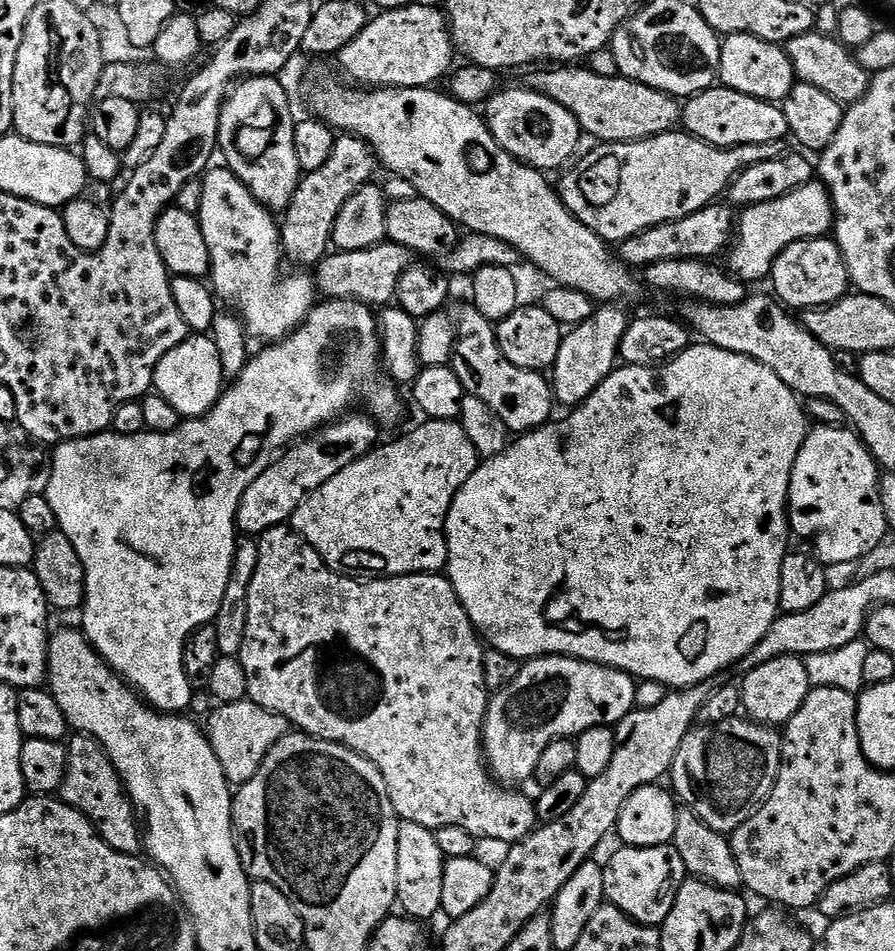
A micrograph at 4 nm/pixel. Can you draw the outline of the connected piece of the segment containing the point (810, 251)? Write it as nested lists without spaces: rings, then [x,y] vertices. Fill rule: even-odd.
[[[832,238],[794,242],[789,248],[782,250],[772,267],[771,284],[771,291],[780,303],[792,310],[827,308],[829,304],[836,303],[850,292],[848,268],[844,265],[840,247]]]

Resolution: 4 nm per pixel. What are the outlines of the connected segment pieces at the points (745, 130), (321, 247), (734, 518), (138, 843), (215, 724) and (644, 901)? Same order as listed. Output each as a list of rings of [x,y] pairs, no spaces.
[[[723,86],[707,88],[682,104],[682,128],[715,148],[737,148],[739,144],[780,144],[789,139],[788,123],[779,103],[750,97]]]
[[[340,134],[336,137],[334,154],[330,154],[326,166],[307,173],[294,190],[292,201],[282,213],[280,224],[280,247],[284,249],[287,263],[292,266],[315,266],[329,255],[333,247],[332,235],[334,222],[338,222],[338,213],[342,206],[358,194],[362,185],[369,183],[378,169],[376,153],[355,134]]]
[[[703,342],[693,343],[691,346],[678,353],[675,358],[659,366],[650,368],[637,368],[635,366],[620,366],[604,379],[590,394],[590,398],[583,404],[571,409],[567,413],[565,420],[559,418],[543,424],[541,428],[536,428],[532,432],[525,432],[517,435],[508,445],[508,449],[502,454],[485,459],[466,478],[466,486],[458,490],[454,498],[452,508],[448,511],[446,526],[444,527],[444,537],[448,540],[448,566],[446,575],[448,581],[454,586],[466,614],[472,619],[472,625],[476,628],[477,633],[491,647],[502,650],[502,654],[510,654],[521,662],[527,662],[537,656],[573,656],[576,660],[585,660],[595,664],[604,664],[608,668],[617,668],[623,672],[628,672],[637,681],[653,680],[662,682],[669,690],[683,690],[697,686],[707,685],[707,680],[715,678],[719,672],[724,672],[727,668],[735,669],[741,660],[766,638],[770,626],[776,617],[781,615],[780,610],[780,579],[782,578],[782,562],[790,551],[788,545],[788,536],[790,537],[790,521],[788,518],[788,491],[790,490],[790,478],[794,470],[794,462],[804,445],[804,439],[808,437],[810,431],[810,417],[802,403],[801,397],[774,374],[762,362],[758,362],[749,356],[734,354],[730,350],[715,348],[712,344]]]
[[[83,734],[73,735],[67,741],[67,746],[68,765],[66,778],[58,793],[59,799],[87,816],[98,835],[115,852],[125,852],[127,856],[137,855],[142,848],[142,824],[108,752],[93,736]]]
[[[247,698],[216,706],[208,720],[208,728],[206,724],[208,741],[212,744],[214,754],[218,754],[218,762],[222,762],[222,770],[232,786],[250,782],[250,778],[258,774],[268,751],[289,731],[290,725],[285,716],[267,712]]]
[[[672,844],[649,848],[620,846],[617,849],[604,868],[604,895],[607,903],[613,904],[618,910],[626,913],[631,920],[637,920],[640,924],[663,925],[670,910],[674,910],[674,898],[678,898],[678,890],[686,878],[682,854],[678,854],[678,850]]]

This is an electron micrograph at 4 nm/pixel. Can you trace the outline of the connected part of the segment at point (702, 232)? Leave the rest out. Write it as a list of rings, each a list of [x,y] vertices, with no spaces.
[[[717,202],[687,215],[684,219],[648,228],[623,241],[619,247],[619,257],[632,268],[645,268],[658,261],[713,259],[712,256],[720,251],[723,253],[733,243],[734,212],[732,216],[731,211],[733,212],[733,209],[727,203]]]

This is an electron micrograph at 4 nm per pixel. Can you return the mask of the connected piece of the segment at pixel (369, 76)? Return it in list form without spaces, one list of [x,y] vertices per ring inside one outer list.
[[[409,2],[405,8],[377,11],[362,34],[339,52],[338,61],[352,79],[349,81],[369,89],[430,88],[437,83],[435,80],[449,75],[452,56],[454,45],[445,13],[428,4]]]

